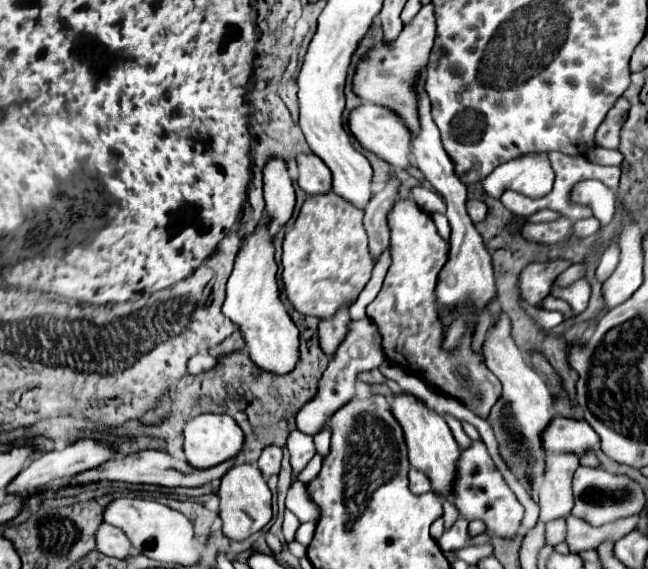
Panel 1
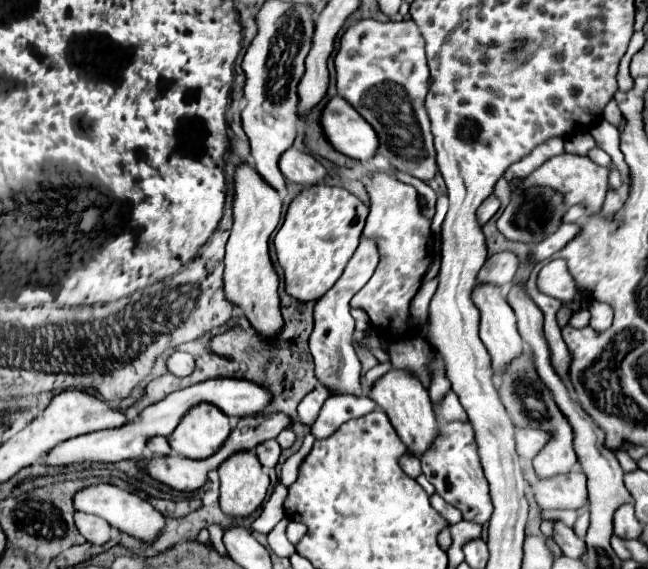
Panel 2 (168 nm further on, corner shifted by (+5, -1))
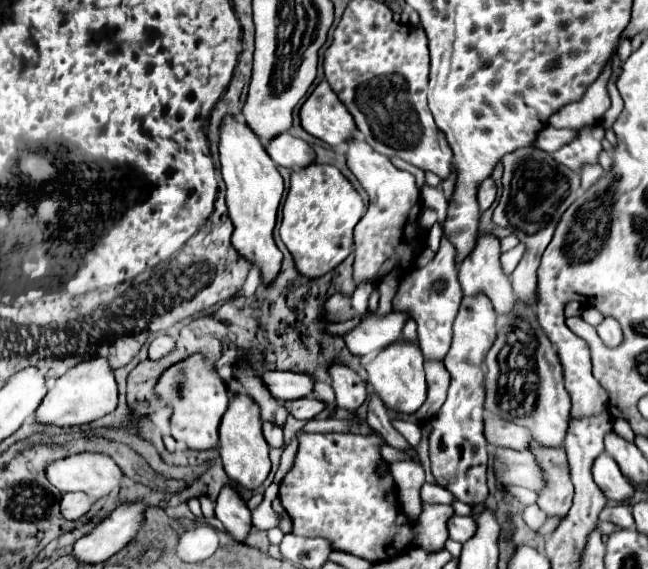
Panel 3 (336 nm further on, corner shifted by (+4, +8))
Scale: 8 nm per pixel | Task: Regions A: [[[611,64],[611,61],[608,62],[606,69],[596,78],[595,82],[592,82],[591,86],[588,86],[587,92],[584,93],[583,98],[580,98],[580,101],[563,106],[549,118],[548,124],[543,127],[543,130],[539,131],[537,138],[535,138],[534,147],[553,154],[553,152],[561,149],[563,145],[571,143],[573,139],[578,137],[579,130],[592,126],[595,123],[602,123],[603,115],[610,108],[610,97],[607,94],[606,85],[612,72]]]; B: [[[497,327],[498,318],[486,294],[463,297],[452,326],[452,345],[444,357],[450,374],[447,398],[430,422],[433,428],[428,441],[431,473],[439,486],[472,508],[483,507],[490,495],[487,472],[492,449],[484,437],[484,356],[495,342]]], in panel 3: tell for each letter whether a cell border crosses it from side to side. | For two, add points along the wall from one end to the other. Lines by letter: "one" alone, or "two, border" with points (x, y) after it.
A: two, border (548, 124), (558, 129), (567, 127), (578, 130)
B: one

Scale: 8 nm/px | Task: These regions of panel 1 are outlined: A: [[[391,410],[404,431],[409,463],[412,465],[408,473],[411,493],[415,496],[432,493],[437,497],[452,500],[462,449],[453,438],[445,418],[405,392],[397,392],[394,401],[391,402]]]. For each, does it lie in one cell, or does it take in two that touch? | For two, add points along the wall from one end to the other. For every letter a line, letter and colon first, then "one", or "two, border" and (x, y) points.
A: two, border (412, 468), (418, 469), (427, 477), (431, 485), (431, 492)

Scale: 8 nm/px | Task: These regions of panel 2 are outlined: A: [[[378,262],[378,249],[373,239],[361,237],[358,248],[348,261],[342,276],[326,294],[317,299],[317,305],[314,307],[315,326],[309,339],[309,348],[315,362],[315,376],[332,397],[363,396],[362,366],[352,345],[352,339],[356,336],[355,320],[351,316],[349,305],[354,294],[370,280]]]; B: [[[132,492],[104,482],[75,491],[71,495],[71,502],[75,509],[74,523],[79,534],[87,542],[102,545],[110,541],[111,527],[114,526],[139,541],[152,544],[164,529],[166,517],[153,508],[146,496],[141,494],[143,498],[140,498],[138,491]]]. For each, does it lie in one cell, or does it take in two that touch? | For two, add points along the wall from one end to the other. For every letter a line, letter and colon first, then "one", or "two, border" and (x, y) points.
A: one
B: two, border (75, 511), (80, 510), (98, 515), (111, 526)

